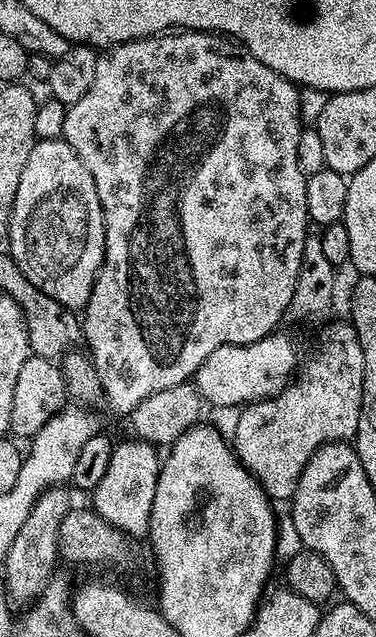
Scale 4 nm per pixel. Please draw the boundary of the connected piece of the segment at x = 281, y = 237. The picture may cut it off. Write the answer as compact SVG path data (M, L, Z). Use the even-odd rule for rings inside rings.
M183 29L173 30L171 33L161 33L146 39L132 39L129 43L118 43L115 47L101 50L97 54L98 69L94 69L94 81L90 84L90 89L86 89L86 94L78 102L71 104L66 113L66 125L64 126L63 140L69 143L78 153L82 165L90 169L90 177L94 177L94 189L98 189L98 201L104 210L104 260L100 266L98 277L94 281L94 289L90 293L88 306L82 311L82 339L88 348L87 354L92 360L94 369L98 373L98 381L102 381L104 399L118 414L127 416L139 405L150 393L159 393L162 389L170 389L179 383L189 382L195 376L196 371L222 345L246 345L266 336L273 334L276 327L285 318L287 307L294 297L294 289L298 282L298 271L302 264L303 243L310 234L310 220L306 213L306 176L303 169L298 165L298 137L302 130L300 123L300 95L297 84L291 83L286 77L274 73L270 65L262 65L252 54L239 43L211 31L186 31Z

